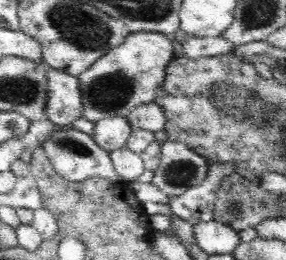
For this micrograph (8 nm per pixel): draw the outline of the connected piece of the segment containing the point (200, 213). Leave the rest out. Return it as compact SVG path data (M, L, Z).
M210 165L209 178L202 185L169 200L168 204L174 218L180 218L190 226L212 221L216 190L220 188L220 182L231 172L234 172L234 165Z

